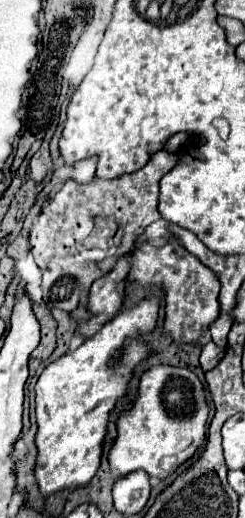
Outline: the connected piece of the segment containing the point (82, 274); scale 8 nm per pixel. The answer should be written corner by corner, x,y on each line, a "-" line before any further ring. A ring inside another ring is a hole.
157,152
141,170
123,174
115,180
93,178
89,184
65,182
63,188
43,204
43,210
29,234
30,253
37,266
43,270
43,300
49,308
61,308
65,312
75,310
79,304
87,302
87,290
95,278
105,276
117,262
117,252
107,256
93,256
89,248
83,246
85,238
95,228
95,218
113,218
117,222
117,232
121,234
121,254
131,250
131,244
143,234
143,230
161,218
157,210
159,202
159,180
167,174
175,162
177,154

